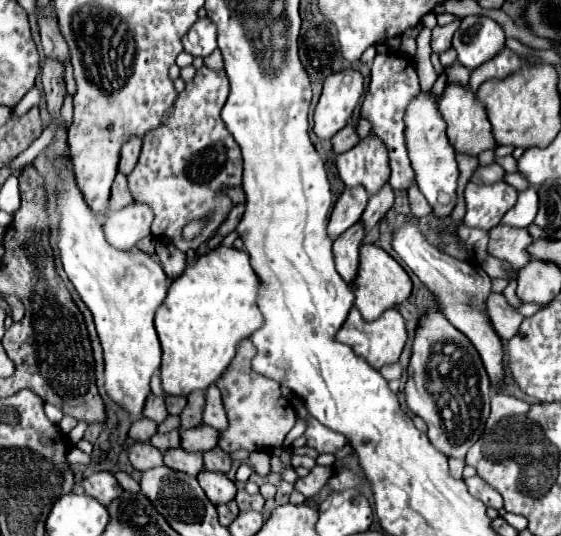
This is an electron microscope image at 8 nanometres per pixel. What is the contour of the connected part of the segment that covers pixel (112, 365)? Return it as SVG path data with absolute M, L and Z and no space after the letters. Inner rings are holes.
M49 116L45 128L55 128L55 136L45 152L57 180L55 204L59 214L59 258L67 278L93 314L103 348L107 396L131 418L141 418L143 404L151 392L149 380L161 366L161 344L153 326L153 316L167 296L169 280L157 258L147 256L139 248L123 252L107 244L107 238L103 236L103 220L87 206L69 162L67 122L61 116Z

